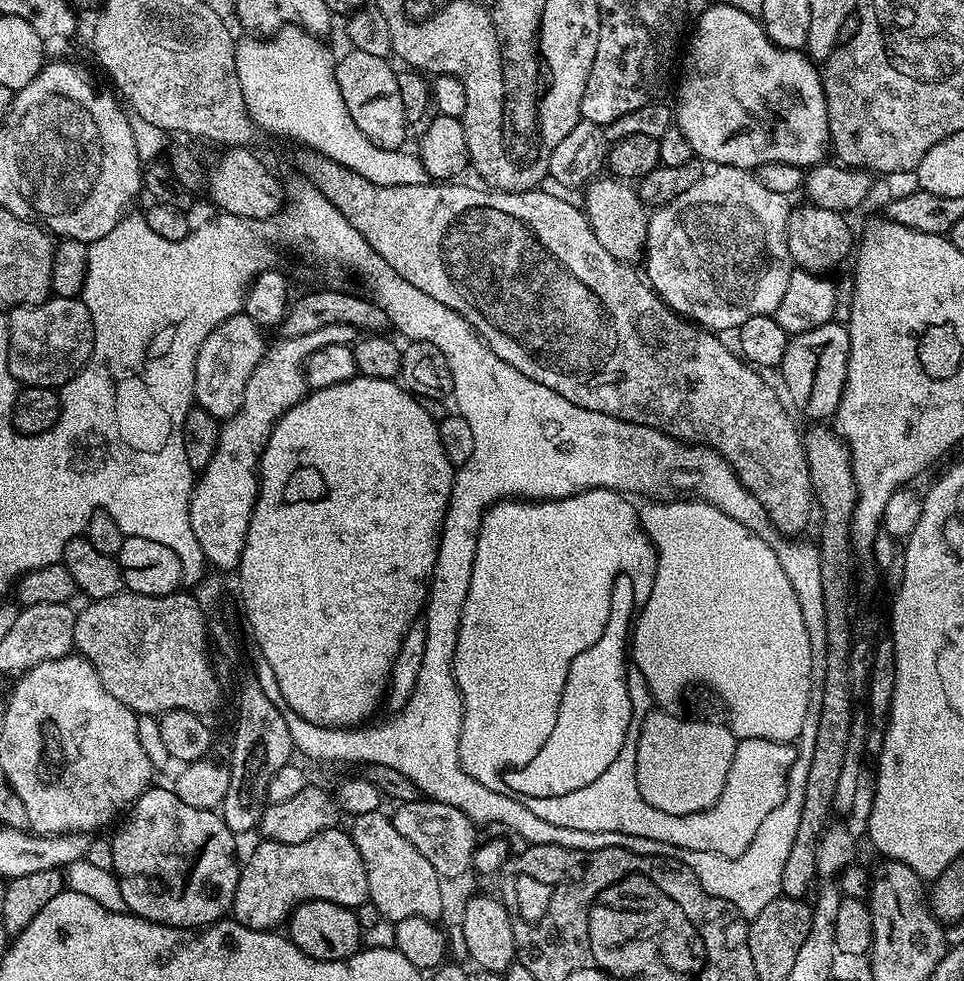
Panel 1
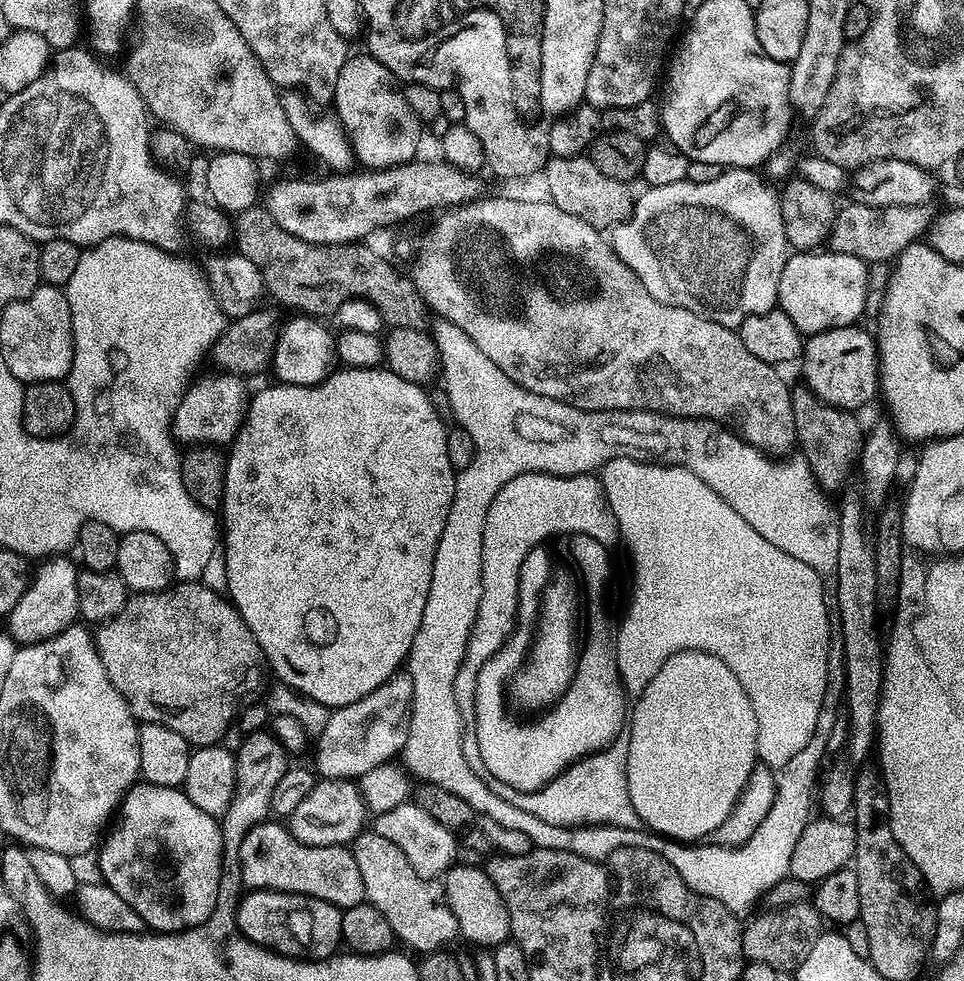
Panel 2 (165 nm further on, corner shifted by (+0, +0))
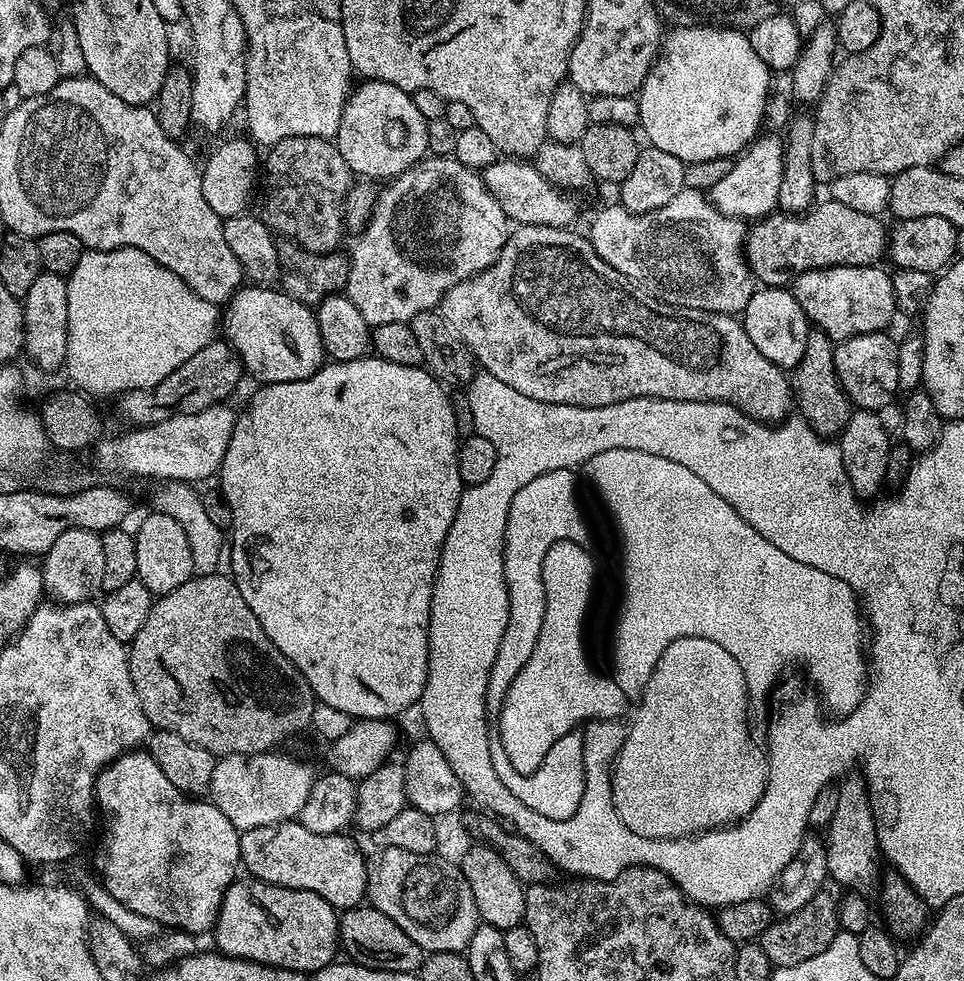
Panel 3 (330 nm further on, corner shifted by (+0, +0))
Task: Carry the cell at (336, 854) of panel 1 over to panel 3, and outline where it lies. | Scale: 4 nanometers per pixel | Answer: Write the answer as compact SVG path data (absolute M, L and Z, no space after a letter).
M298 822L271 824L240 832L240 862L245 869L248 867L249 877L283 888L310 890L326 898L326 902L330 902L337 910L357 907L365 899L368 890L368 862L365 853L360 853L359 846L348 834L314 834L314 830L306 830L306 826Z

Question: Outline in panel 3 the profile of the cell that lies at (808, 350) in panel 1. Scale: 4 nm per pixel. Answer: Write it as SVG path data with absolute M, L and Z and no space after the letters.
M887 331L871 332L855 336L849 340L839 341L834 347L834 370L838 374L838 382L842 390L847 394L857 409L879 413L882 408L888 408L892 404L892 399L900 392L898 382L898 354L897 341L888 337Z

